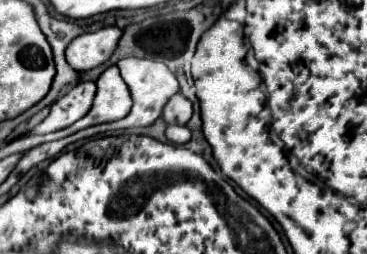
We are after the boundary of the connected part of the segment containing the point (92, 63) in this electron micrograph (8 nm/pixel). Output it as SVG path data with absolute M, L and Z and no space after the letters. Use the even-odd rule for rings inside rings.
M104 27L96 33L84 33L68 45L66 59L76 71L90 71L104 65L116 51L120 35L122 31L118 27Z

